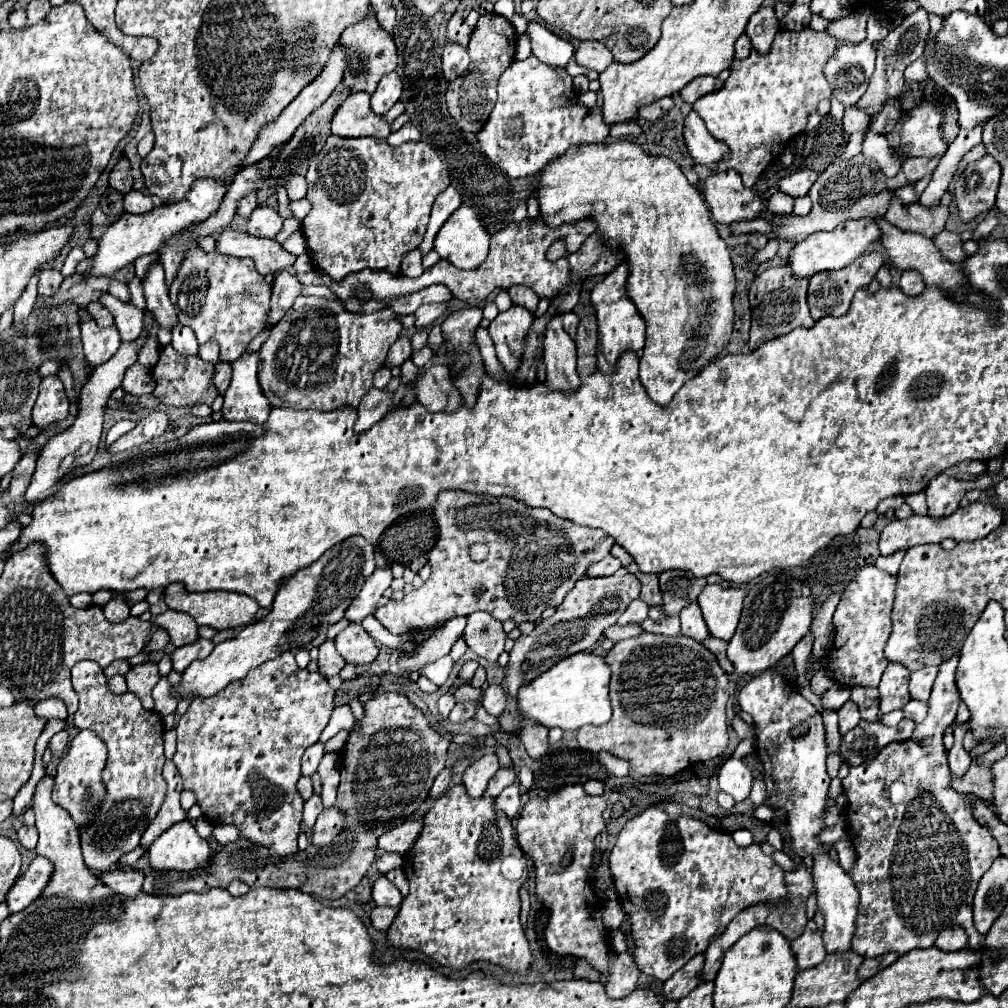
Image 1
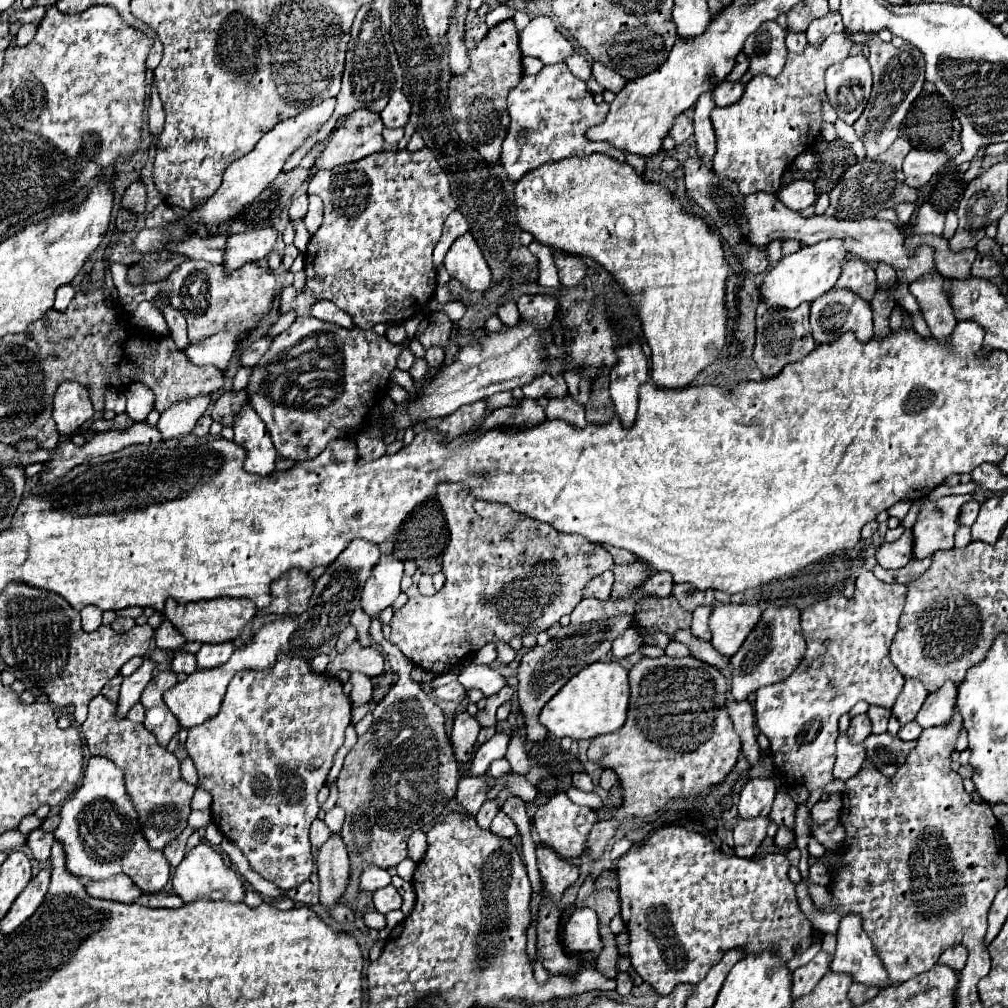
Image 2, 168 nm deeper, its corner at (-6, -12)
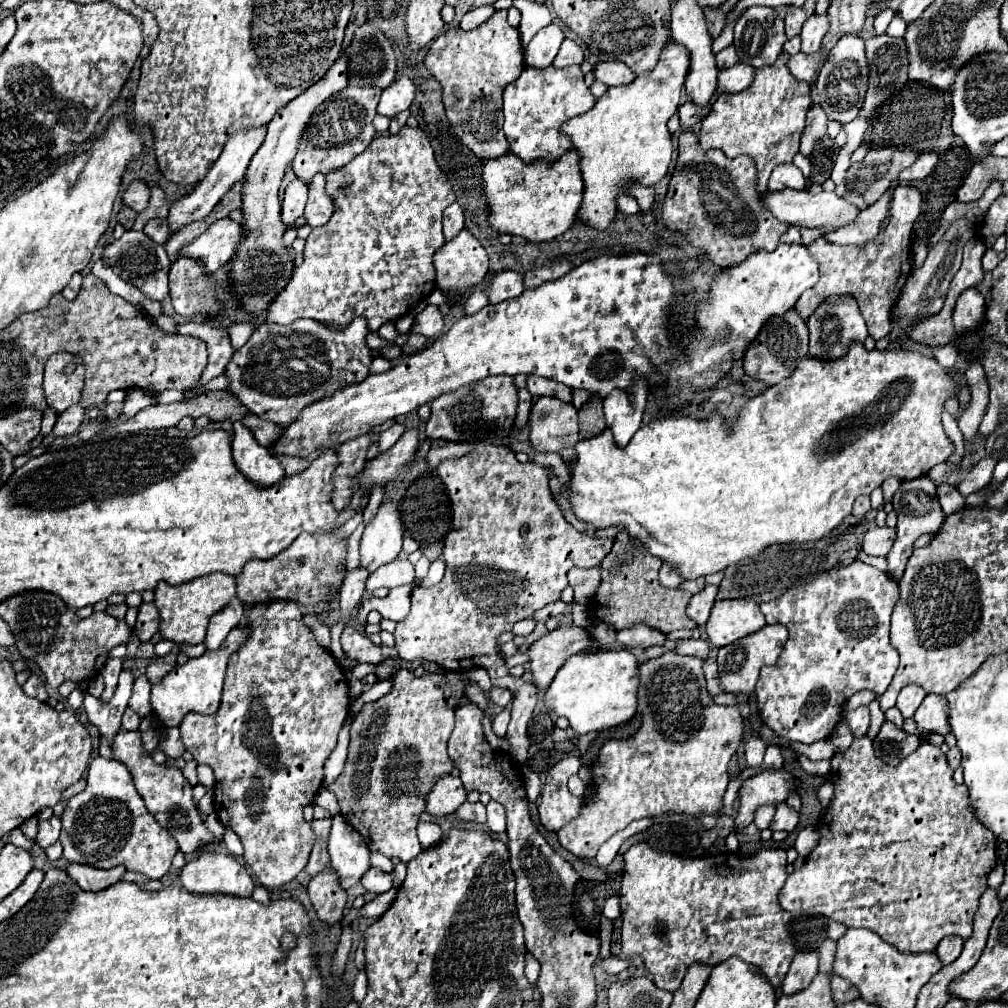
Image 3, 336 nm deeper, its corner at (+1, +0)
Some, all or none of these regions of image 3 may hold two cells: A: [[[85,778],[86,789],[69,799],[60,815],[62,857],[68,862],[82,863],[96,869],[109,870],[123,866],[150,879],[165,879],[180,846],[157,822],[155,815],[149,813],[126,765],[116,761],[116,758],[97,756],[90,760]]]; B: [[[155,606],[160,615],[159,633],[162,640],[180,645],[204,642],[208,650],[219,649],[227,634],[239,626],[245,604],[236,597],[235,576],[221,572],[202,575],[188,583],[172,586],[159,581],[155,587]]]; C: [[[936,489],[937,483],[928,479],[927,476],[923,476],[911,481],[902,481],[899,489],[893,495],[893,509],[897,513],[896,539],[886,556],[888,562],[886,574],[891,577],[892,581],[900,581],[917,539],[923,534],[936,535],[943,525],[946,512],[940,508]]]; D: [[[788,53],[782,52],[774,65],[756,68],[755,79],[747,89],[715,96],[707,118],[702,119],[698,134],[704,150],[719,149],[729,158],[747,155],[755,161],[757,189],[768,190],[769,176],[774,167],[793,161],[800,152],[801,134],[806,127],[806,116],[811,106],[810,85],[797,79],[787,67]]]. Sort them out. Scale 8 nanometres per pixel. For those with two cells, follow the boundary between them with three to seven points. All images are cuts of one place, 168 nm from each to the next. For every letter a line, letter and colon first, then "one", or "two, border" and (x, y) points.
A: one
B: two, border (235, 596), (209, 618), (204, 641)
C: one
D: one

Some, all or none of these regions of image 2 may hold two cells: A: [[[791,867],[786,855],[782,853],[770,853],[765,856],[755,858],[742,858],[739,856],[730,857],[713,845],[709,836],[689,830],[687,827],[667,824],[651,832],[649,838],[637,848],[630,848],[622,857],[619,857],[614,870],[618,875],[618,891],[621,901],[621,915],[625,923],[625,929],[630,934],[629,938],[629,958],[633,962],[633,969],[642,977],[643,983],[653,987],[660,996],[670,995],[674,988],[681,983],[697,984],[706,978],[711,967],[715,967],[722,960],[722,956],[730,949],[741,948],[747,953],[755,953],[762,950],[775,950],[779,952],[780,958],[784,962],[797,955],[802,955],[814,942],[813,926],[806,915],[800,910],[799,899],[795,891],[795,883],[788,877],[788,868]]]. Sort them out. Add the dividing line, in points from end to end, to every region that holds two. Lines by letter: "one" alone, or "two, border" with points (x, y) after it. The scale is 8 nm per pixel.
A: one

